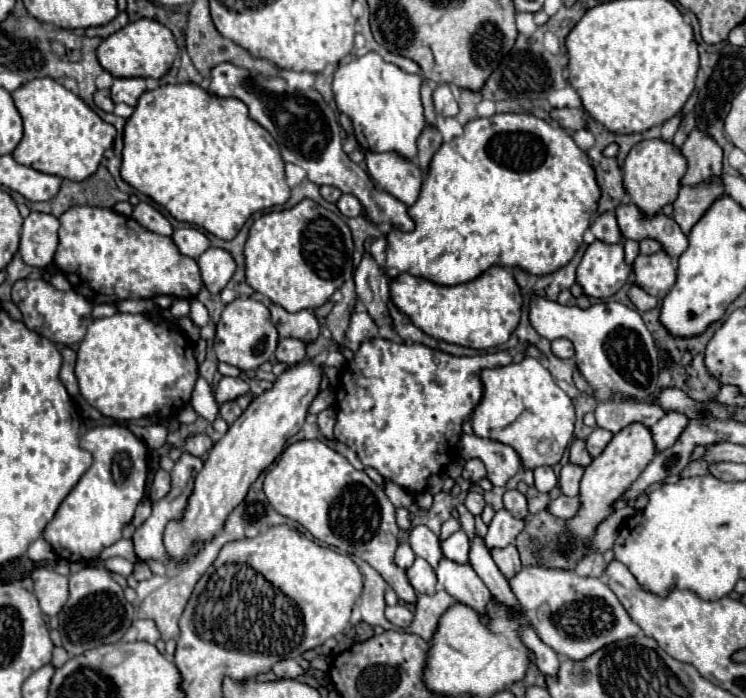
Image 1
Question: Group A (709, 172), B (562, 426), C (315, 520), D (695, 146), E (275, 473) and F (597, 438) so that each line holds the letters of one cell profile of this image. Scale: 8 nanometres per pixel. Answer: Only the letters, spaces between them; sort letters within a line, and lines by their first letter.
A D
B
C E
F

